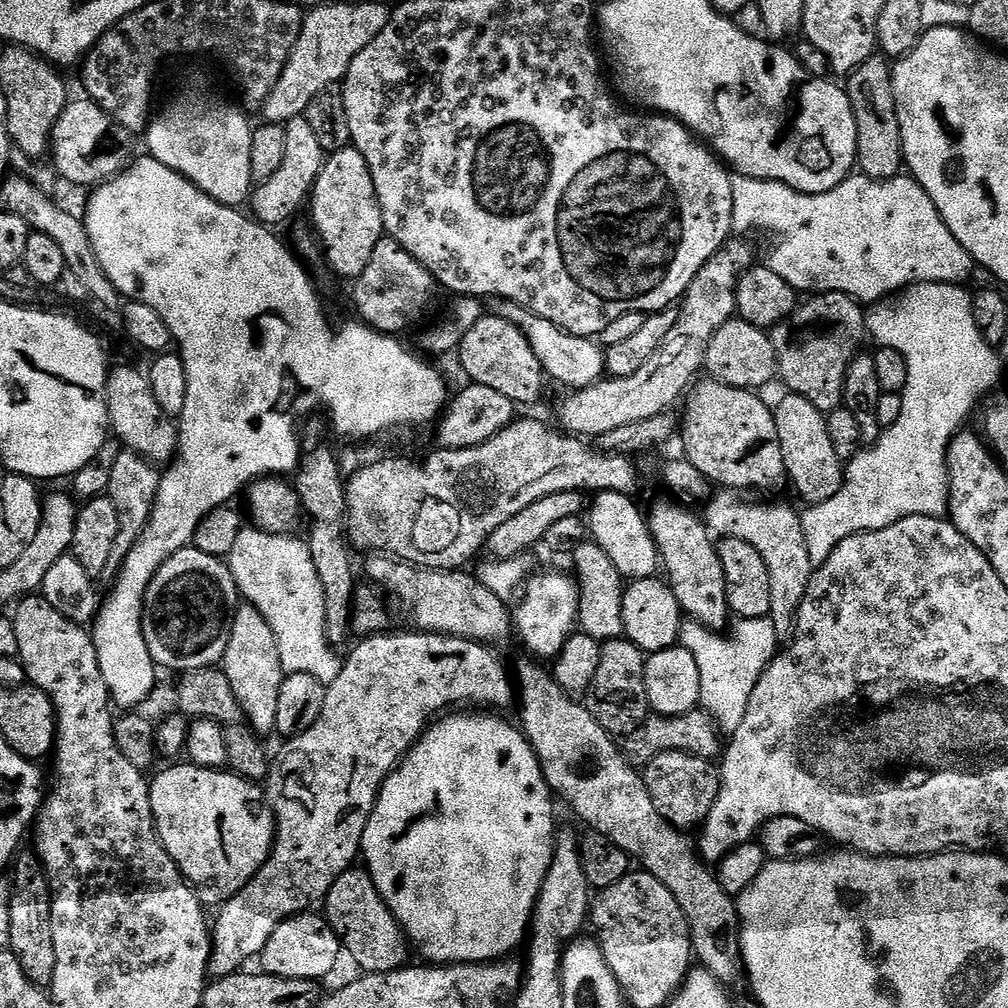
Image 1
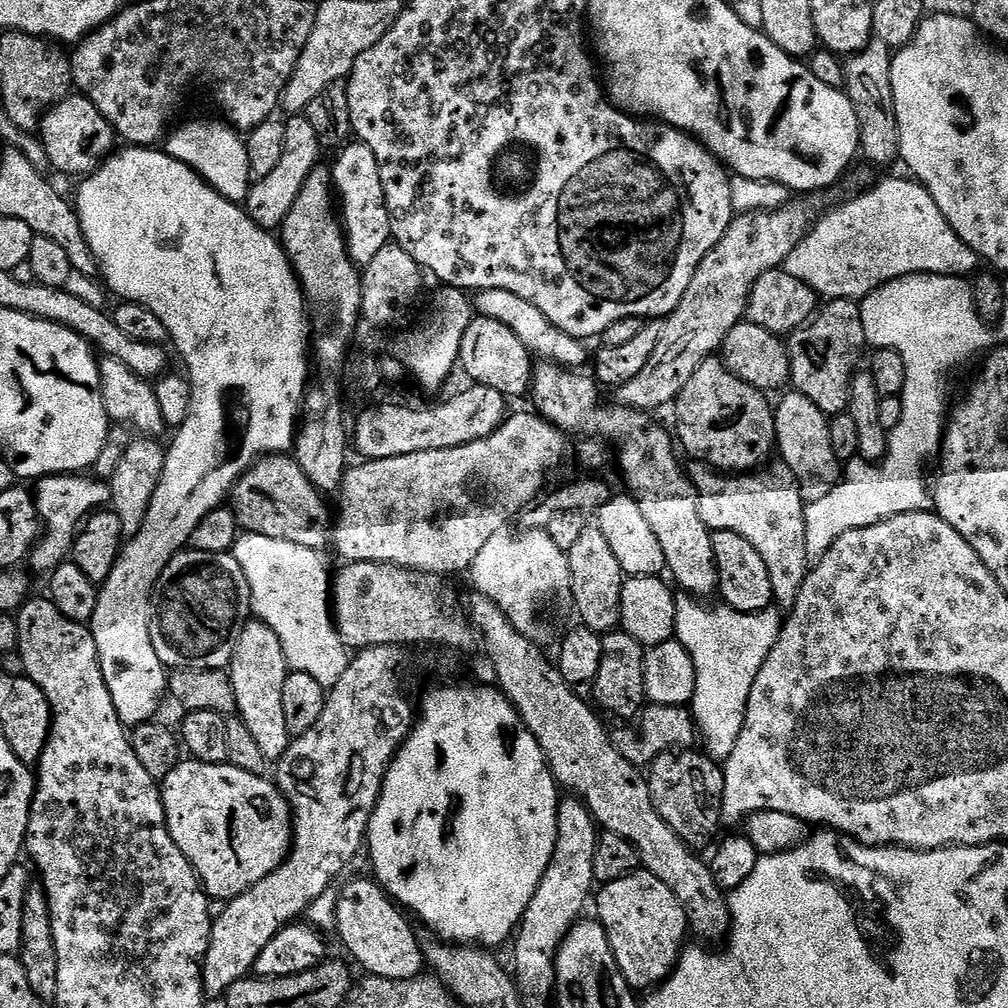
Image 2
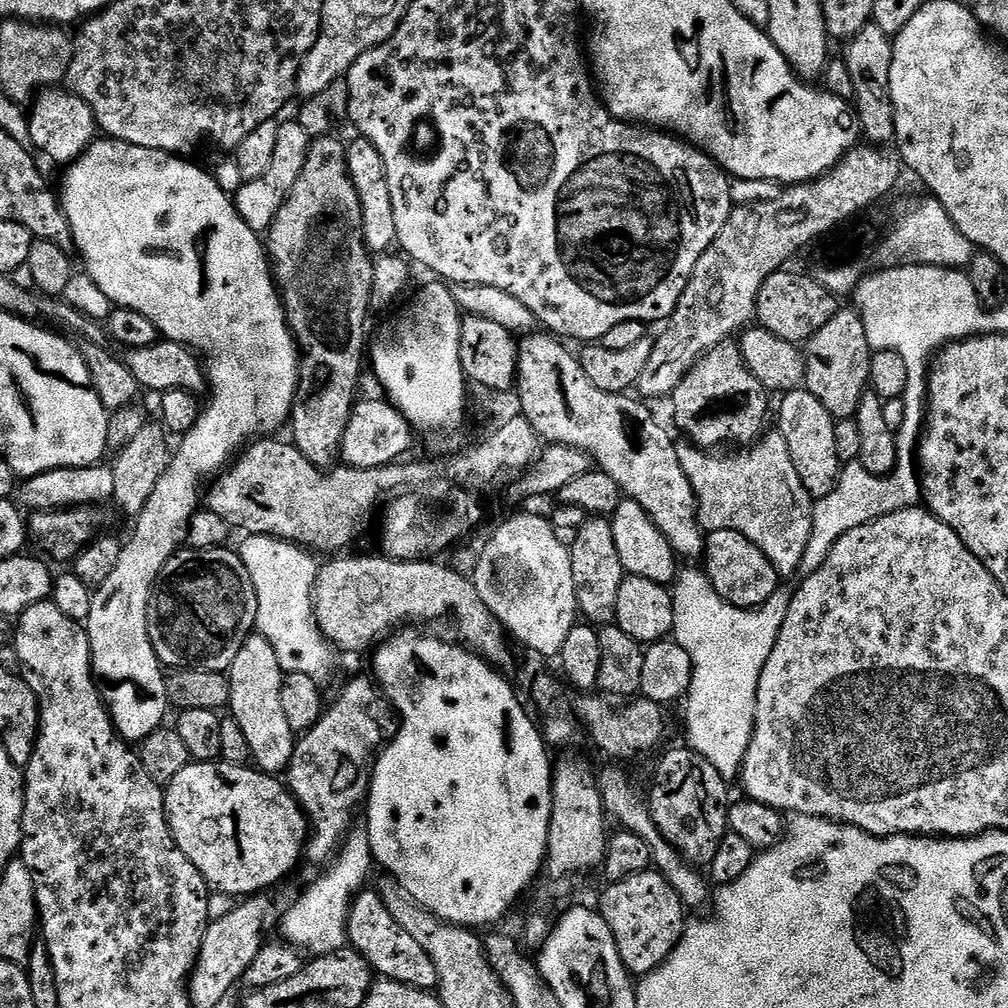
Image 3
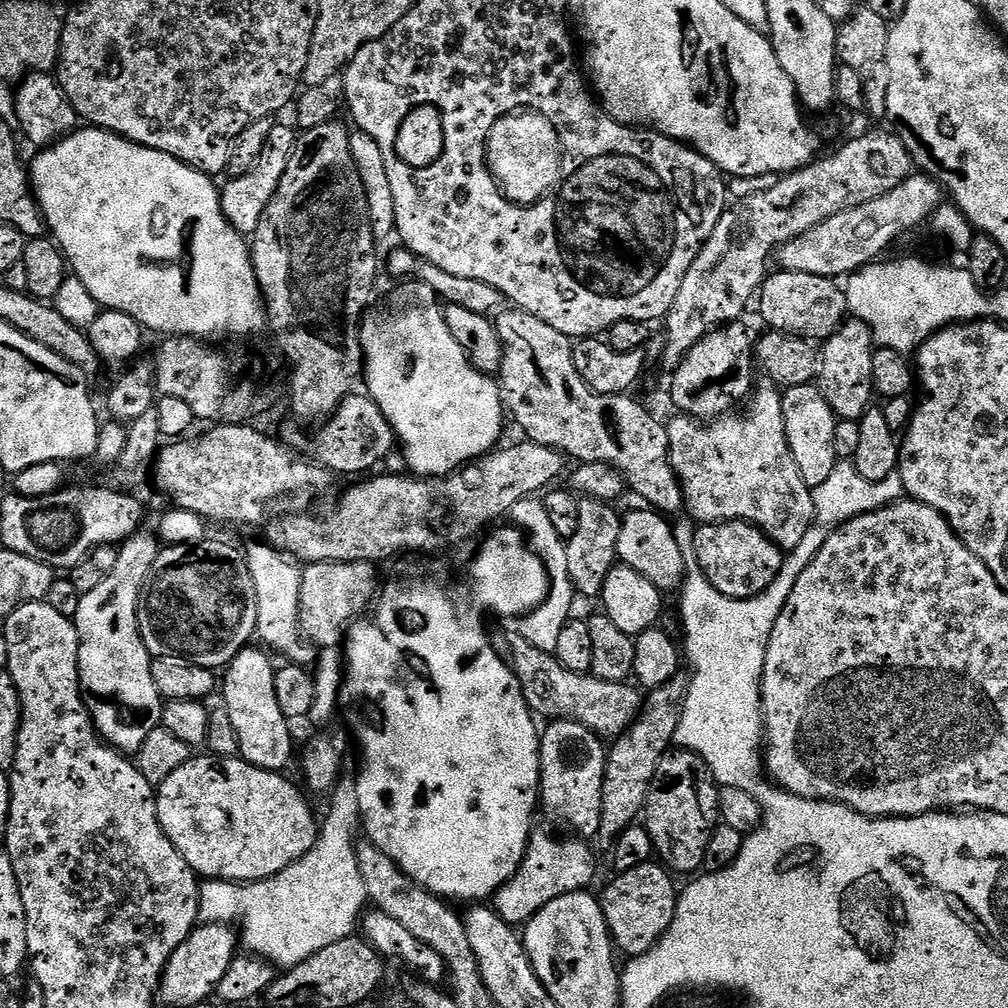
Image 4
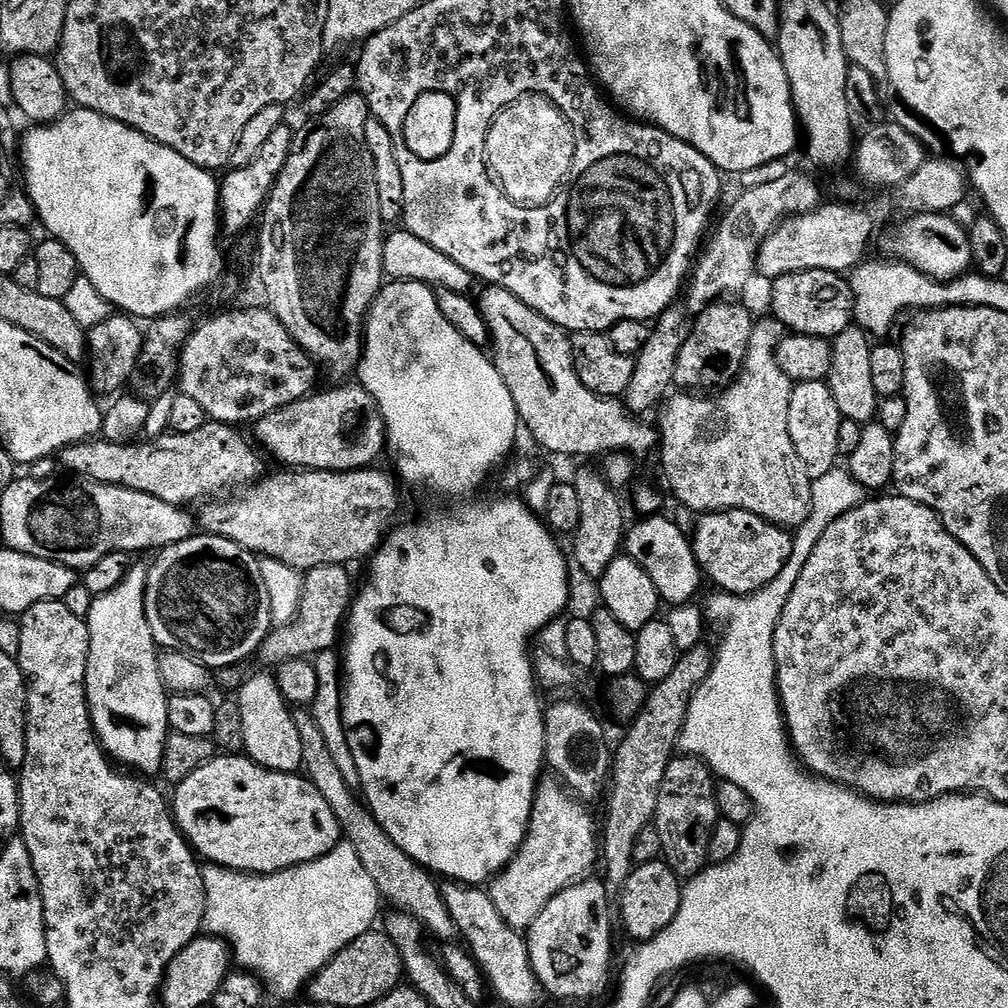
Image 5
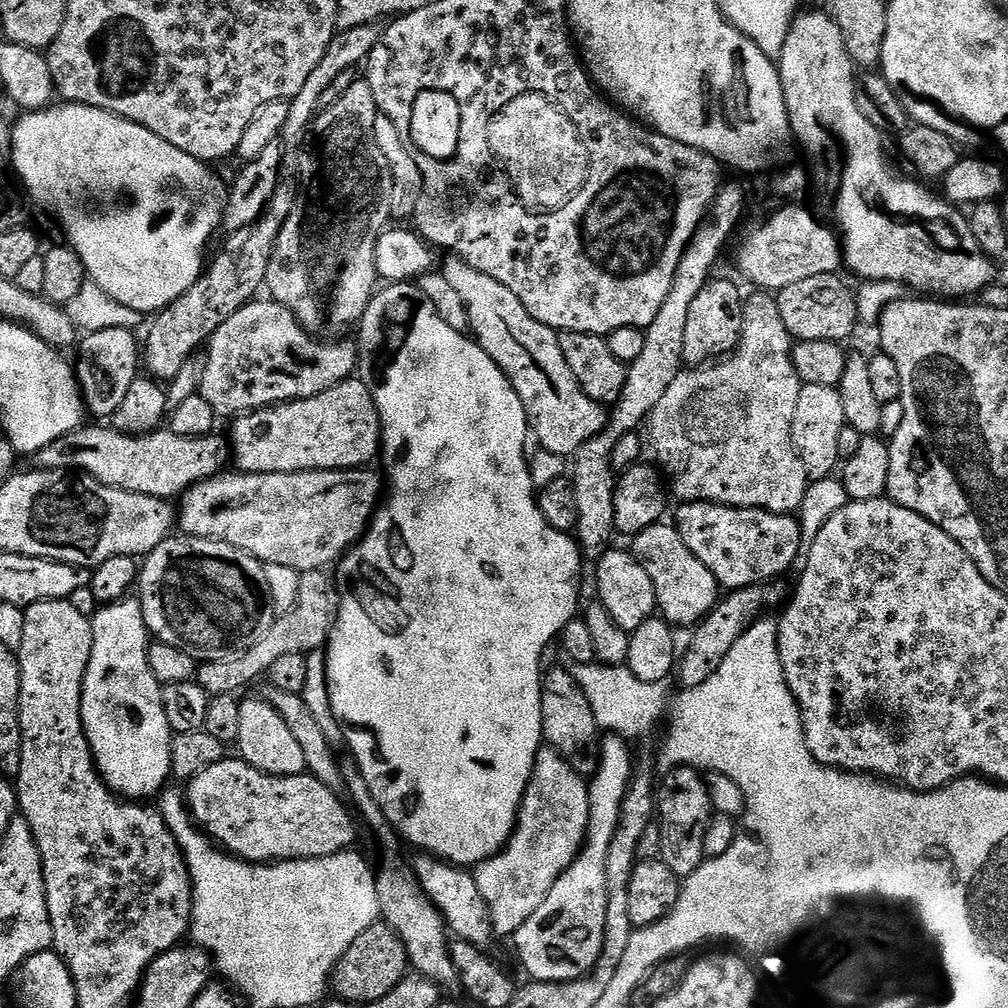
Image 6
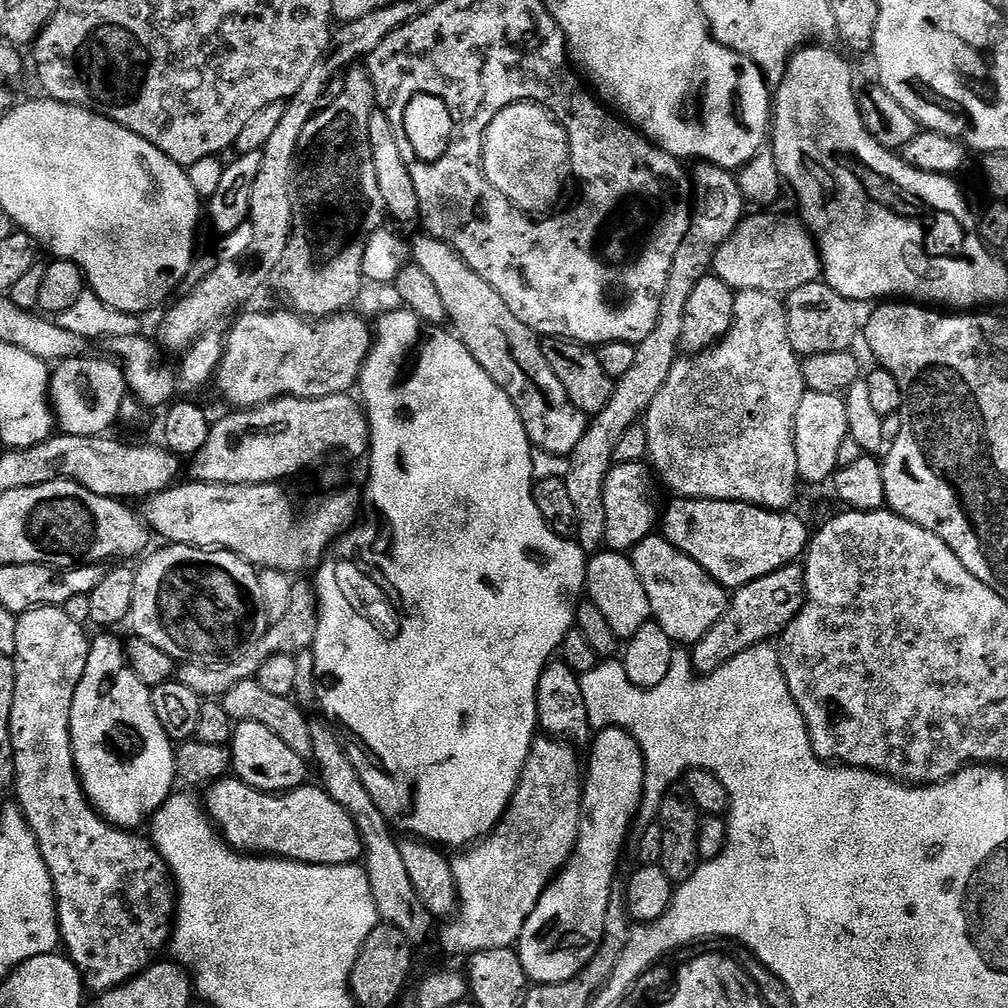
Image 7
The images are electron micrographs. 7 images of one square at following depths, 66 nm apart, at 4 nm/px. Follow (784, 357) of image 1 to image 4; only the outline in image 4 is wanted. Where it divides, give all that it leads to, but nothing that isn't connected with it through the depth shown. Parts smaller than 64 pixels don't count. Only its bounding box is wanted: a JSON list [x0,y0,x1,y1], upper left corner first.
[818,318,873,421]

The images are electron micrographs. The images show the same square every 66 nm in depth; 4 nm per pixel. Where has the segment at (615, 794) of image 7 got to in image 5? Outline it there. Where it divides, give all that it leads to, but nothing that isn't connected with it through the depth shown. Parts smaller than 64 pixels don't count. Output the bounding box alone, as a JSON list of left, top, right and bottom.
[526,878,614,1000]

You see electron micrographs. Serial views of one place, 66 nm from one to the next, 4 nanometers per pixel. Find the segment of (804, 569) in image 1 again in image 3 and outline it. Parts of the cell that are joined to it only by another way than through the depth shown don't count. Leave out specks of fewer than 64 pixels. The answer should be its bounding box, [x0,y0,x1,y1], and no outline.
[676,431,814,578]

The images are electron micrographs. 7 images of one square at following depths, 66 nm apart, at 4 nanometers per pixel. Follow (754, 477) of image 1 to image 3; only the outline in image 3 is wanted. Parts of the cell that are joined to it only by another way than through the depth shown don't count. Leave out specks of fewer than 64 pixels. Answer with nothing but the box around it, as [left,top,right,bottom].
[670,338,770,450]

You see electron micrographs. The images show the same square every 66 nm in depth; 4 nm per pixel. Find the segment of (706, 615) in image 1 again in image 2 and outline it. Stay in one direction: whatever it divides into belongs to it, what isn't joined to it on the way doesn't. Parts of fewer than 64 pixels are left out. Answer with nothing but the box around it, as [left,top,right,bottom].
[530,362,720,598]

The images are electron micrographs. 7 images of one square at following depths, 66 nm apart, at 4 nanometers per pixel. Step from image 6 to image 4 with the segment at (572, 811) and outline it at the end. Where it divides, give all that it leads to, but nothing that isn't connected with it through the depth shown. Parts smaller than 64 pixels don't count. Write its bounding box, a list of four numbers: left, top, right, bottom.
[494,831,596,926]

